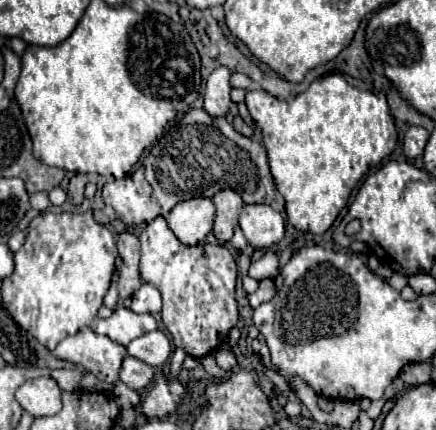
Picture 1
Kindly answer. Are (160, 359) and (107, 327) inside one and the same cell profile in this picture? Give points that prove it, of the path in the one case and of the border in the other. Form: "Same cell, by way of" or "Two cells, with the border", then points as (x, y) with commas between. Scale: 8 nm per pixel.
Two cells, with the border (126, 346), (128, 346), (130, 341), (155, 331), (157, 328)

